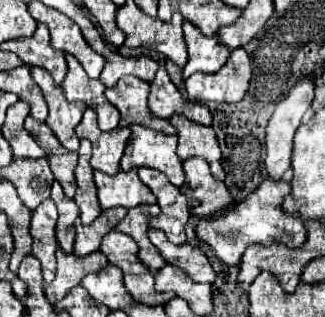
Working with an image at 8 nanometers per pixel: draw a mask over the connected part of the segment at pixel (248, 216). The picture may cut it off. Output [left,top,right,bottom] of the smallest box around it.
[196,178,306,266]

